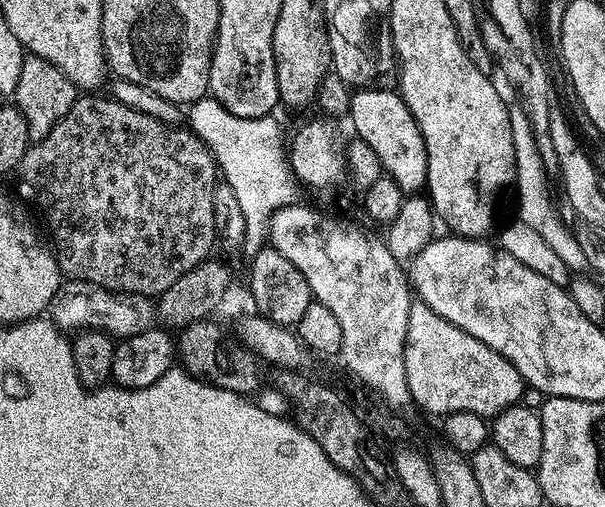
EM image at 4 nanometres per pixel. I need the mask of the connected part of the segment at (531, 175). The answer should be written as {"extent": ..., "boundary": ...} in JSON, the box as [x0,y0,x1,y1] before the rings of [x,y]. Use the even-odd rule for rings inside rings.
{"extent":[509,103,587,272],"boundary":[[[516,103],[509,105],[509,122],[511,123],[511,139],[515,149],[516,167],[513,183],[514,186],[517,185],[518,220],[534,228],[546,240],[547,247],[554,251],[555,255],[570,269],[570,272],[582,272],[587,267],[585,255],[581,250],[576,234],[571,229],[569,231],[560,217],[555,214],[553,205],[547,195],[545,185],[547,176],[543,172],[543,165],[539,159],[539,149],[535,147],[535,135],[531,135],[531,123],[527,123],[527,115],[521,105]]]}

